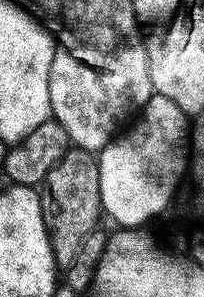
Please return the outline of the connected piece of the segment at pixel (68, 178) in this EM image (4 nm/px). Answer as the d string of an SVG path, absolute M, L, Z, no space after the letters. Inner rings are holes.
M70 147L58 163L48 173L46 182L46 212L44 222L48 228L48 238L52 244L52 254L57 266L66 267L74 263L82 239L90 235L101 224L100 204L100 163L97 154L90 149Z

